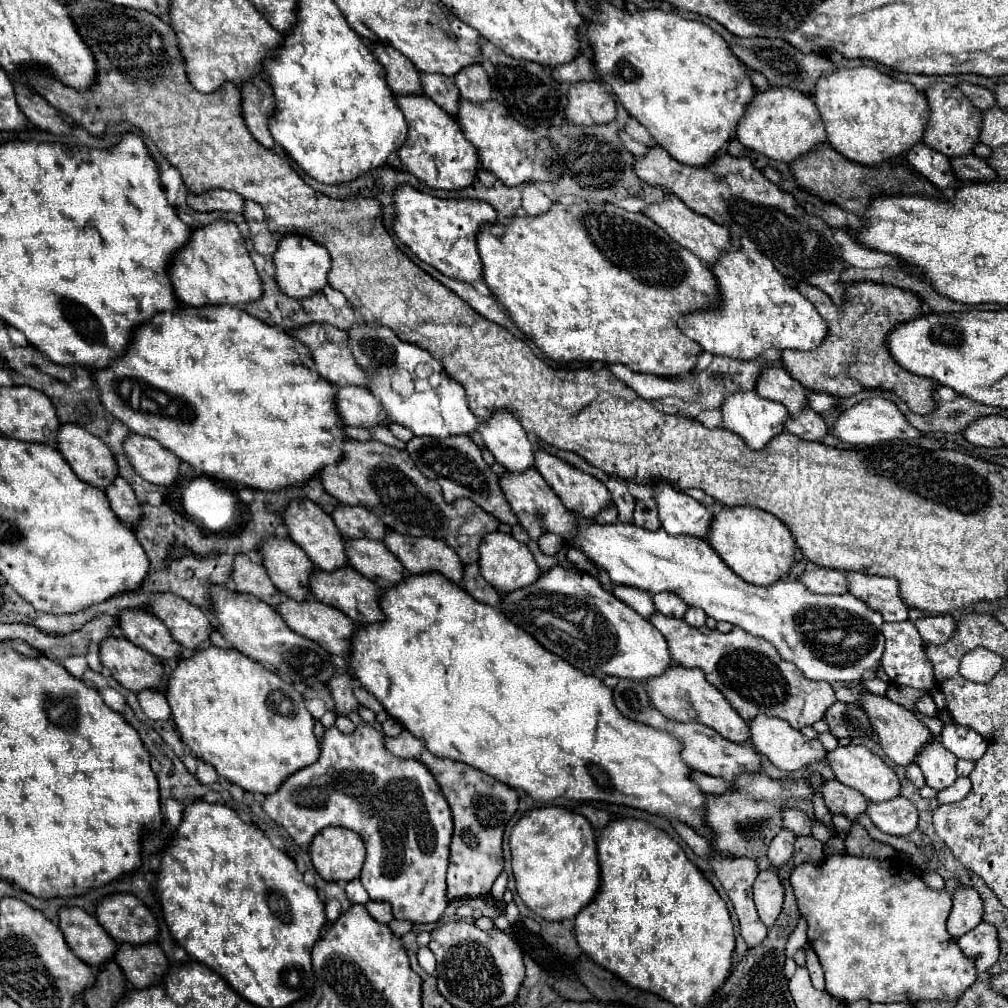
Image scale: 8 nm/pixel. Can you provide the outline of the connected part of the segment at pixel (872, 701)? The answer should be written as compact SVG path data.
M863 693L861 707L871 717L871 725L873 725L873 729L879 735L879 743L881 743L883 751L897 765L911 765L915 761L915 757L921 753L923 745L929 743L929 741L933 741L933 733L911 711L907 711L899 703L889 701L887 697L879 697L879 695L873 695L873 693Z

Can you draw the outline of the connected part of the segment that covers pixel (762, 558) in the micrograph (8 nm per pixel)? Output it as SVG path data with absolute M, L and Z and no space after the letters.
M725 507L715 515L707 541L721 555L721 559L751 585L773 585L785 577L797 561L797 543L787 525L775 515L757 507Z

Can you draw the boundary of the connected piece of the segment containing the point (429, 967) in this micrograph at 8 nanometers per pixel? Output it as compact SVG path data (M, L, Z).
M421 947L417 959L419 959L419 965L421 965L427 973L431 973L431 975L435 973L435 955L431 953L429 947Z

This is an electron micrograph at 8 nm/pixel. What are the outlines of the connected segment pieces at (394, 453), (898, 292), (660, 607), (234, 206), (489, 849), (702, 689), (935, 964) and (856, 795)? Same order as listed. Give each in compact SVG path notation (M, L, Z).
M345 441L345 457L339 465L325 467L319 479L327 493L343 505L361 505L375 513L391 531L411 537L443 539L465 565L479 561L479 543L487 533L497 531L499 519L485 513L471 499L455 499L447 503L437 481L429 481L419 473L407 451L389 447L381 441Z
M861 281L861 283L853 283L847 287L847 303L843 305L843 309L839 309L831 301L831 297L825 291L821 291L819 287L799 285L799 291L805 297L809 297L809 301L821 313L821 317L829 323L829 337L815 351L793 351L793 349L783 351L783 365L791 373L791 377L795 377L801 385L805 385L811 391L829 393L833 397L851 397L863 389L885 389L885 391L895 391L919 415L927 415L935 409L937 401L935 401L933 393L935 393L937 383L933 379L927 379L927 377L917 377L917 375L909 373L907 369L899 367L899 363L893 361L893 357L887 349L887 335L891 333L891 329L923 315L921 299L915 293L903 291L903 289L893 287L893 285Z
M657 593L653 595L653 601L655 601L655 609L667 617L681 619L689 609L689 605L683 599L679 599L675 593Z
M213 189L207 191L203 195L195 195L199 197L199 213L211 213L211 211L225 211L225 213L243 213L245 209L245 199L235 193L235 191L223 191L223 189Z
M403 729L399 737L385 737L385 746L396 757L421 761L435 775L451 807L455 831L453 831L451 859L449 859L449 871L447 871L447 899L453 903L467 897L487 895L491 891L493 881L503 869L501 841L503 841L505 825L509 823L513 813L519 809L517 791L465 763L435 757L423 745L423 739L415 737L407 729Z
M673 665L661 677L649 679L645 689L647 689L653 705L667 719L681 721L681 723L691 723L691 721L703 723L733 743L743 743L751 737L749 735L749 723L745 719L741 719L739 713L735 713L735 709L731 709L731 703L719 693L719 689L711 687L705 681L703 671L699 671L699 669L683 669L679 665Z
M833 853L825 861L805 861L791 871L791 887L797 899L799 915L807 921L807 939L815 949L825 971L825 989L843 1003L867 999L871 1003L911 1003L919 1001L955 1001L977 979L975 963L959 949L957 937L945 929L951 911L951 895L941 889L929 889L911 863L899 859L899 873L889 859L855 857Z
M825 781L821 787L821 793L825 797L827 809L831 813L845 815L849 821L857 821L861 813L867 811L869 799L863 797L863 793L839 783L839 781Z

